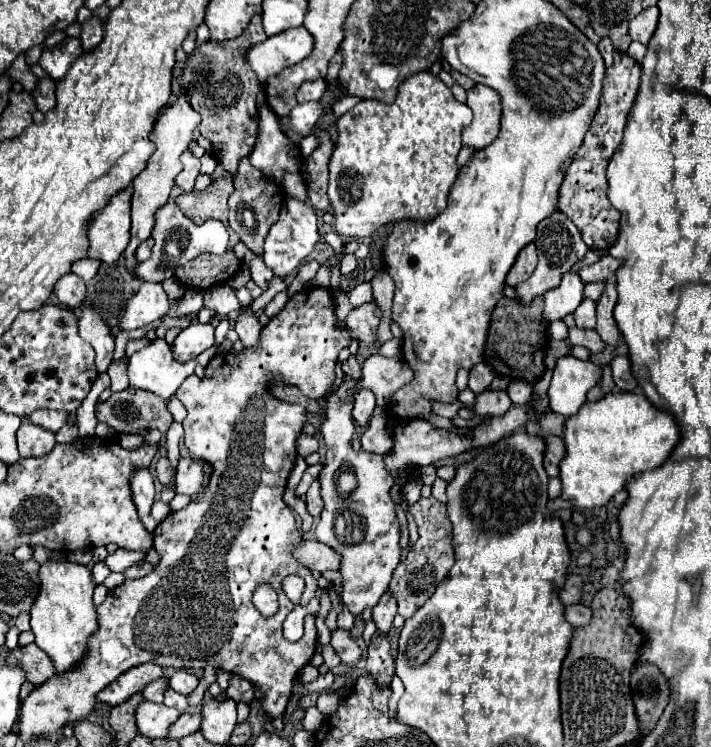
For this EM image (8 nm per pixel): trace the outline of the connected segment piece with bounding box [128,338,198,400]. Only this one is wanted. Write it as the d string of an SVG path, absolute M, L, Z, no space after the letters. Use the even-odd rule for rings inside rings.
M154 338L148 346L130 356L128 378L132 388L150 390L170 400L184 378L190 376L196 366L198 358L182 364L172 356L172 350L164 338Z

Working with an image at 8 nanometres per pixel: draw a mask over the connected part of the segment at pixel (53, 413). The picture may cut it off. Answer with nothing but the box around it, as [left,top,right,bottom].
[30,410,70,432]

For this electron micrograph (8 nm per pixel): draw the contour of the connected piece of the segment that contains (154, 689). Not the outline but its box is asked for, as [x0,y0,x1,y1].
[142,678,164,702]

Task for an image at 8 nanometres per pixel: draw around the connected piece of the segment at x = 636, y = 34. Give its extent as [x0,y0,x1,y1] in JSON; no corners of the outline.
[630,6,660,44]

